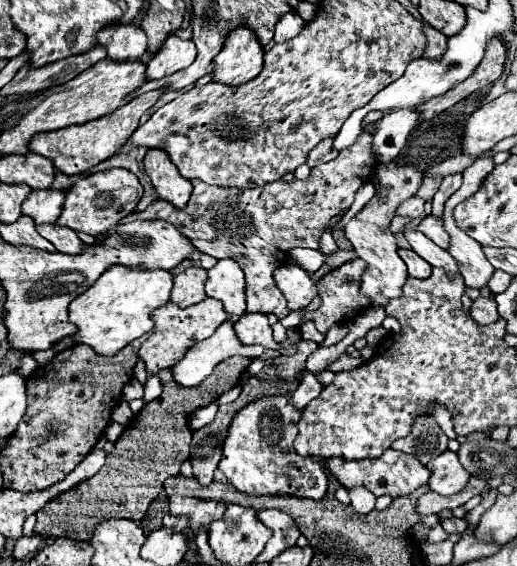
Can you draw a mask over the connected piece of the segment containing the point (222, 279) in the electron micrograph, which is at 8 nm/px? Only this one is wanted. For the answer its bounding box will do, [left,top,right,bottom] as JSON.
[206,259,246,317]

